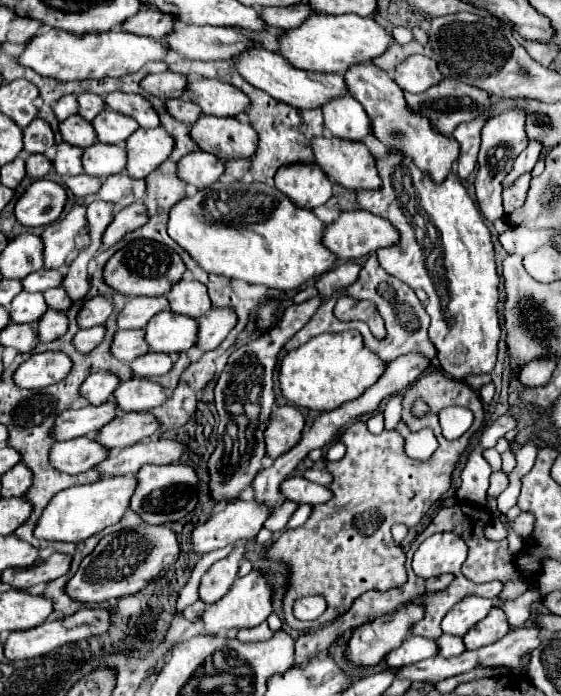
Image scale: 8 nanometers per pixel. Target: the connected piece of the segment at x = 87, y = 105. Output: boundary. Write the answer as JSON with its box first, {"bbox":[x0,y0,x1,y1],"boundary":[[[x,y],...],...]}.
{"bbox":[78,92,106,120],"boundary":[[[84,92],[78,96],[78,114],[84,116],[86,120],[94,120],[94,116],[98,116],[98,112],[102,112],[104,108],[106,108],[104,96],[92,92]]]}

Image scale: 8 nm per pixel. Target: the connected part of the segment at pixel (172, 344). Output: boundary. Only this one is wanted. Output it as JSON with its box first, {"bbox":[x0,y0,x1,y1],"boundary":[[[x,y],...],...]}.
{"bbox":[146,310,198,352],"boundary":[[[170,310],[158,312],[146,326],[146,342],[154,352],[186,352],[196,346],[198,322]]]}

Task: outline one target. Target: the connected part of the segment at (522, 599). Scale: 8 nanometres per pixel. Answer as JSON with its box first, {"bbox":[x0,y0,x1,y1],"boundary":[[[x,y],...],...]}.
{"bbox":[502,588,542,628],"boundary":[[[528,588],[522,596],[518,596],[518,600],[504,602],[502,610],[510,612],[510,628],[524,626],[532,616],[532,604],[540,602],[540,598],[542,598],[542,594],[538,588]]]}

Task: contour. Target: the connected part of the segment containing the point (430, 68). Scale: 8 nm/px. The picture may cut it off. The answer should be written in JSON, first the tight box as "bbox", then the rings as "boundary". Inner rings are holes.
{"bbox":[394,56,444,94],"boundary":[[[410,56],[402,64],[398,64],[394,82],[412,94],[424,92],[426,88],[440,84],[444,80],[442,72],[438,72],[438,64],[426,56]]]}

